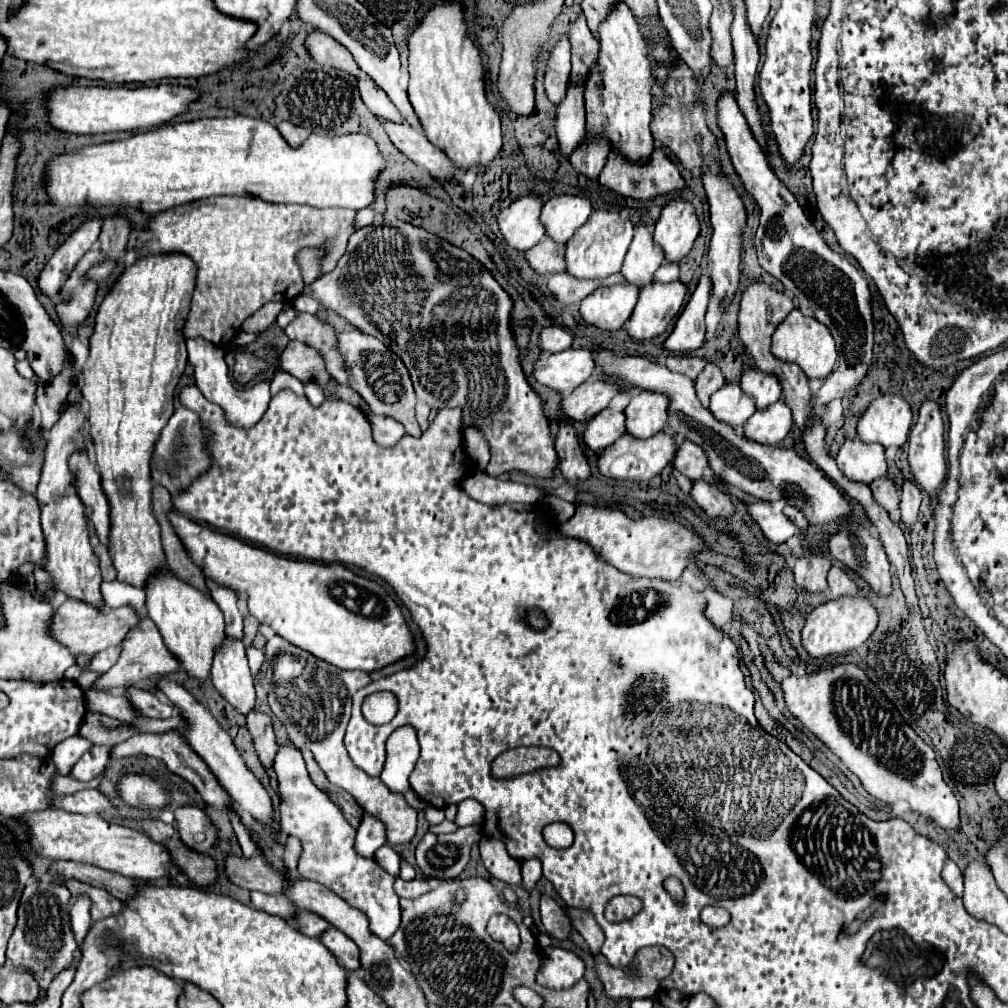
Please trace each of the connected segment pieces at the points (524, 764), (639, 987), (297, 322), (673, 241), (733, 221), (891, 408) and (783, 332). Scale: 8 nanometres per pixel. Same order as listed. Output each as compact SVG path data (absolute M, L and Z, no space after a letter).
M517 747L501 753L501 757L493 761L493 775L503 779L503 777L529 773L541 767L553 767L557 763L559 763L559 755L553 749Z
M643 947L643 949L639 949L639 951L637 951L637 955L635 955L635 959L633 959L631 967L625 967L625 969L615 969L615 967L607 965L607 961L605 961L605 971L603 971L603 973L599 971L599 979L601 979L601 983L605 985L605 995L607 995L609 999L653 997L653 995L659 991L659 981L661 981L663 977L667 977L667 975L671 973L671 969L673 969L673 953L671 953L669 949L665 949L665 947Z
M297 313L297 317L285 327L285 335L295 341L303 341L325 361L327 371L343 385L347 385L347 373L343 369L343 359L335 351L335 329L327 323L321 323L315 315Z
M683 199L671 201L655 223L653 241L663 249L665 263L679 263L693 247L699 235L699 219L691 203Z
M703 169L703 185L707 193L707 201L711 205L711 225L713 237L709 245L709 273L711 273L711 293L715 299L721 299L725 305L733 301L735 291L739 289L739 265L741 265L741 233L745 227L745 207L739 199L733 185L721 175L713 175L711 171Z
M897 395L875 399L861 415L857 439L861 443L879 443L883 447L903 447L909 437L913 413L909 403Z
M793 309L775 329L773 341L771 341L771 353L787 363L795 363L803 369L807 379L825 379L837 361L837 349L835 339L831 337L829 329L815 321L813 317L805 317L799 309Z

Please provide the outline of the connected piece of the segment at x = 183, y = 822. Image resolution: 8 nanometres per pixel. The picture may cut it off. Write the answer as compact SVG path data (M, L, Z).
M179 807L175 809L175 823L179 839L193 851L207 851L217 837L217 831L209 817L199 807Z

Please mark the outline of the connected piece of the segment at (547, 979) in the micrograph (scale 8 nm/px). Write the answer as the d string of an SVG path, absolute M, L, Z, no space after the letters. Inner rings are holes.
M545 947L541 961L537 983L545 989L569 989L583 977L583 961L565 949Z

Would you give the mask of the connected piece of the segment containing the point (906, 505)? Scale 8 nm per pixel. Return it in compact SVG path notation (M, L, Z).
M913 481L903 483L901 491L901 521L907 531L913 531L919 515L919 505L921 505L921 493Z

